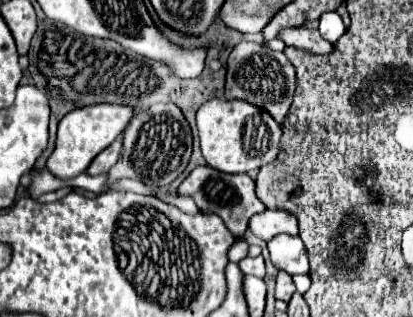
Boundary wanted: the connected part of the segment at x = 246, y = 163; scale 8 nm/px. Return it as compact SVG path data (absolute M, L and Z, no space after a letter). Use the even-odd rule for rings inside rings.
M212 98L200 106L196 114L198 132L200 132L200 148L208 166L220 172L250 172L254 168L262 168L268 162L274 162L280 154L280 124L264 110L244 102L244 100L226 100ZM244 128L246 128L246 152L244 152Z

